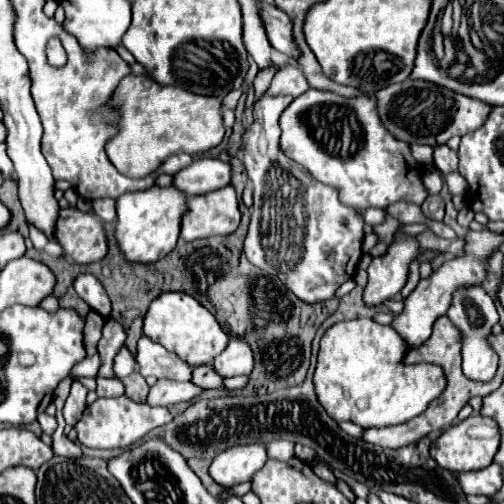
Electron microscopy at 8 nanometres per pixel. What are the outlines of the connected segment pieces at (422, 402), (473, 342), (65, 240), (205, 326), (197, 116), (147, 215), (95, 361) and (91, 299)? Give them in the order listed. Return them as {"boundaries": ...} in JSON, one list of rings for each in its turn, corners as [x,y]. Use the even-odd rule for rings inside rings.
{"boundaries":[[[[356,318],[356,320],[342,320],[334,324],[320,340],[318,352],[318,366],[314,372],[314,386],[318,402],[328,410],[328,416],[336,422],[348,420],[358,426],[394,426],[400,422],[408,422],[410,418],[422,414],[428,404],[438,398],[444,390],[446,378],[440,366],[434,364],[402,364],[406,354],[406,342],[388,326],[376,324],[370,318]]],[[[462,286],[460,290],[454,292],[452,304],[450,304],[446,316],[460,328],[460,332],[464,336],[464,342],[462,342],[462,358],[464,358],[462,372],[464,372],[464,376],[470,380],[478,380],[478,382],[492,380],[496,374],[498,358],[496,358],[496,352],[488,346],[486,336],[490,334],[492,326],[498,322],[498,312],[496,312],[494,300],[482,290],[482,286]]],[[[78,208],[60,210],[54,236],[64,250],[64,256],[78,264],[98,262],[108,254],[106,230],[94,212],[84,214]]],[[[164,292],[150,304],[144,318],[144,334],[166,346],[170,352],[176,352],[190,362],[190,366],[212,364],[212,360],[228,346],[228,334],[220,328],[214,314],[184,292]]],[[[130,74],[120,82],[112,104],[120,110],[122,120],[118,122],[120,134],[106,144],[106,154],[118,172],[130,178],[152,174],[160,162],[172,154],[202,154],[224,140],[222,98],[216,96],[200,96],[176,86],[160,86],[152,76]]],[[[152,186],[136,194],[124,194],[116,200],[116,238],[122,254],[130,262],[156,262],[170,254],[180,236],[180,222],[186,214],[186,194],[174,186]]],[[[96,354],[96,356],[92,356],[92,358],[84,358],[82,362],[78,362],[78,364],[72,368],[70,378],[80,378],[80,376],[96,376],[98,368],[100,368],[100,358],[98,358],[98,354]]],[[[82,274],[76,278],[74,282],[74,290],[76,294],[94,310],[98,312],[104,320],[110,318],[112,314],[112,304],[110,304],[110,298],[106,294],[106,290],[102,288],[102,284],[96,280],[96,276],[92,274]]]]}

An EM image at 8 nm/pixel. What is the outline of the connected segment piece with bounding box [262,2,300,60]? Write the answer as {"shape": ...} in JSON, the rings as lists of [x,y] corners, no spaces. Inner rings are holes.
{"shape":[[[264,2],[262,18],[264,18],[266,34],[268,34],[268,40],[272,42],[272,46],[276,46],[276,50],[286,54],[288,58],[294,58],[294,60],[300,58],[300,48],[296,48],[296,42],[292,38],[290,18],[268,2]]]}

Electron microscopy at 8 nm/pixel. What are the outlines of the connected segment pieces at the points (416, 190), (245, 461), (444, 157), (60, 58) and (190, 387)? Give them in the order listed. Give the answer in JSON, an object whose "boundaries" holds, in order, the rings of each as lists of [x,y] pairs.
{"boundaries":[[[[310,88],[284,110],[280,118],[280,126],[282,126],[282,138],[280,138],[282,150],[298,164],[302,164],[306,170],[310,170],[310,174],[318,182],[334,186],[340,192],[340,202],[344,202],[346,206],[360,208],[360,210],[374,206],[386,210],[390,204],[402,198],[420,206],[428,196],[422,186],[420,164],[412,158],[406,142],[392,138],[392,134],[388,134],[388,130],[380,126],[380,114],[376,114],[374,98],[368,96],[344,98],[334,92]]],[[[248,444],[248,446],[232,446],[230,450],[224,450],[218,454],[208,474],[212,480],[224,488],[232,488],[236,484],[242,484],[252,478],[264,464],[266,464],[266,448],[262,444]]],[[[448,146],[434,148],[434,164],[442,174],[450,174],[458,170],[458,156]]],[[[52,38],[52,40],[48,42],[46,56],[48,56],[48,64],[52,64],[52,66],[64,66],[64,64],[66,64],[64,48],[62,48],[62,44],[60,44],[58,38]]],[[[158,380],[146,398],[150,406],[174,406],[178,402],[190,402],[202,394],[202,388],[192,382],[172,382],[172,380]]]]}

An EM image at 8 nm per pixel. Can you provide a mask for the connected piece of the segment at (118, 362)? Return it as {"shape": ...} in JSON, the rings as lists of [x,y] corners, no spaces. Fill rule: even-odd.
{"shape":[[[122,348],[122,350],[118,352],[118,356],[114,358],[114,374],[116,374],[118,378],[124,378],[124,376],[132,374],[134,366],[136,366],[134,356],[132,356],[126,348]]]}

